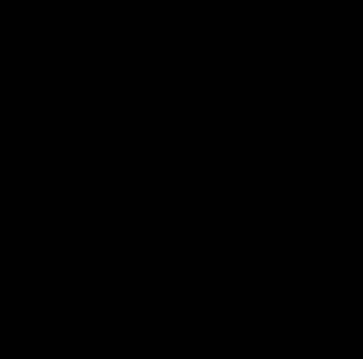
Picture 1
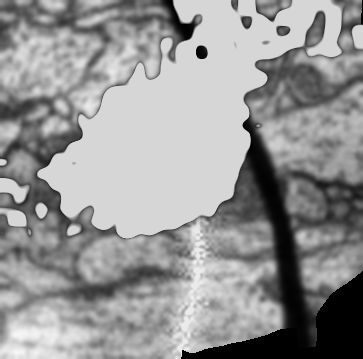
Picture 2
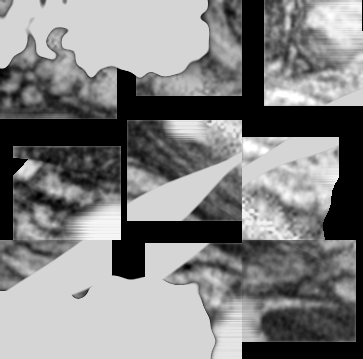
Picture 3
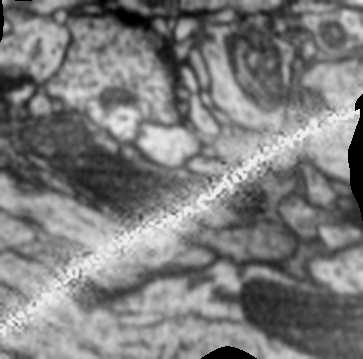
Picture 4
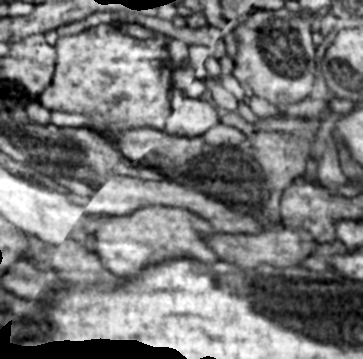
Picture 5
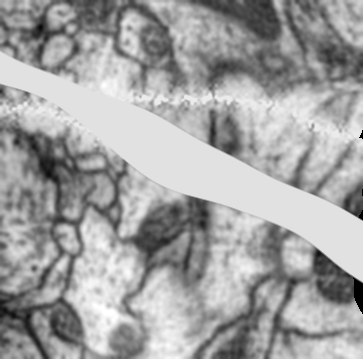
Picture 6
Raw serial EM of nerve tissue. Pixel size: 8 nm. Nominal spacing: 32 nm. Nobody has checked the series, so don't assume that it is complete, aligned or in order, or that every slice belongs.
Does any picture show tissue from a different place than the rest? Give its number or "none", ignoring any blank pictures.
6

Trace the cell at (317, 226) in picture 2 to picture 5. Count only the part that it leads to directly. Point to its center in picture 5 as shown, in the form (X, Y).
(353, 233)

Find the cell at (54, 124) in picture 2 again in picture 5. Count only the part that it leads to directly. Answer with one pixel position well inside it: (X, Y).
(39, 116)

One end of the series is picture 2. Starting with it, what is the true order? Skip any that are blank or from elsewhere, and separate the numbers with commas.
2, 3, 4, 5

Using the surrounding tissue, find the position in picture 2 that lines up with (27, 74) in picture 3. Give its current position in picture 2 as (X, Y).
(54, 100)

